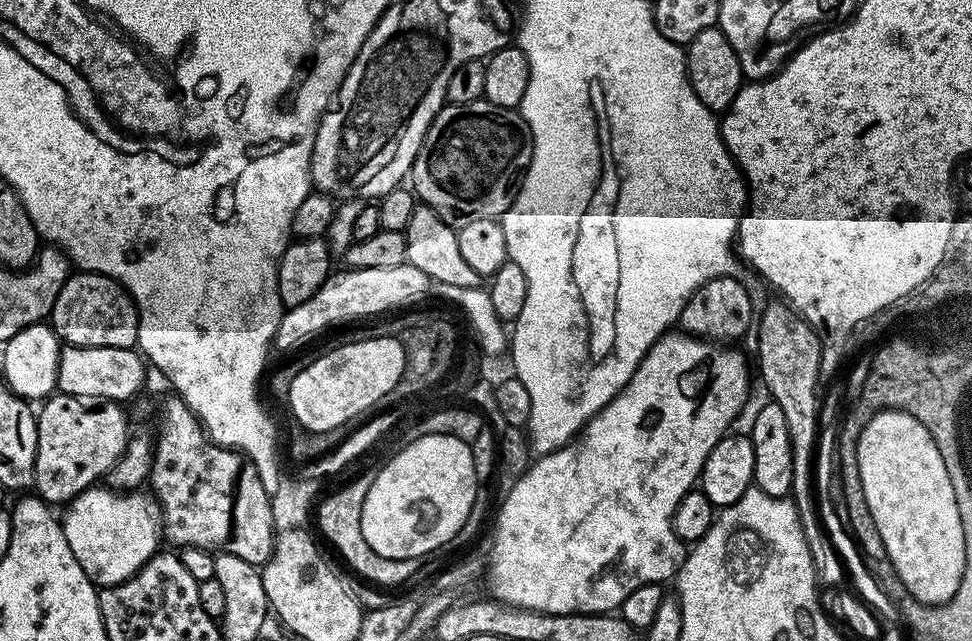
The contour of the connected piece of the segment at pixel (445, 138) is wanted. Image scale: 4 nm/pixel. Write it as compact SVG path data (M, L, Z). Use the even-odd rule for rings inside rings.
M483 98L465 104L445 103L424 135L416 161L412 163L410 184L415 195L448 224L459 226L474 222L474 218L495 220L503 217L508 207L516 201L520 182L531 161L532 131L517 109L494 106Z

